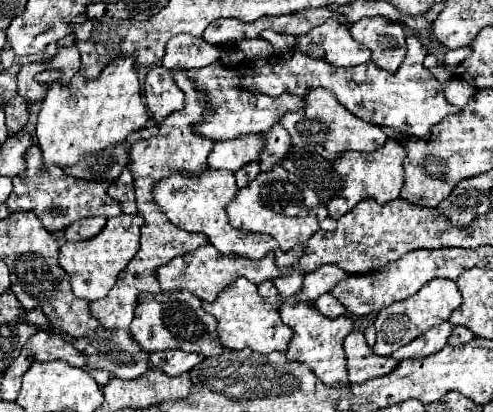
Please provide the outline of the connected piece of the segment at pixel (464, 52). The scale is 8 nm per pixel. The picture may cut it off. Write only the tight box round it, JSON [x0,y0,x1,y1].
[445,47,469,67]

